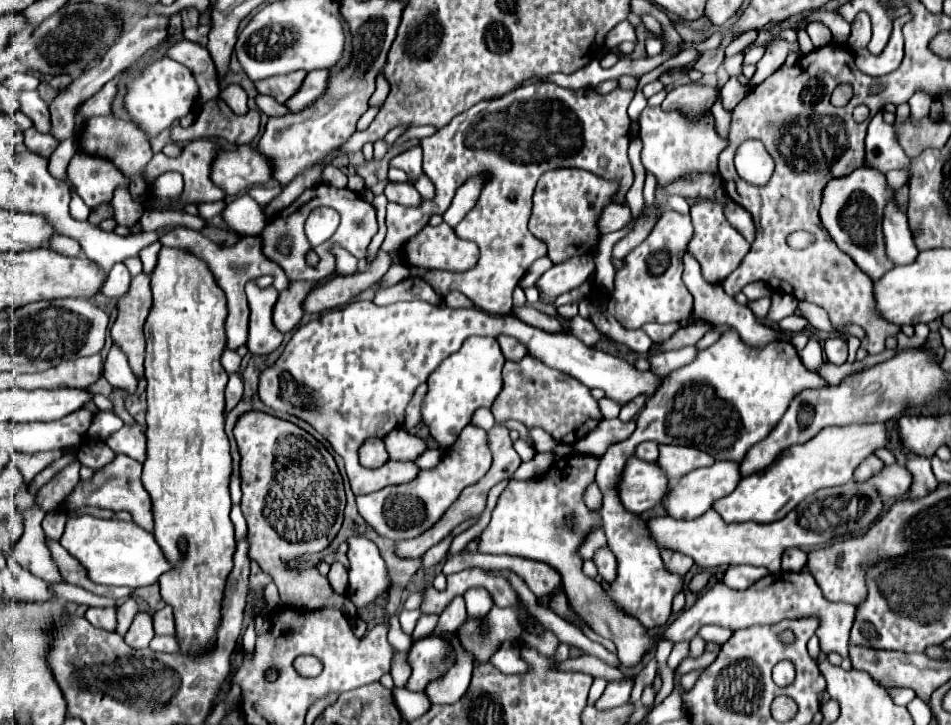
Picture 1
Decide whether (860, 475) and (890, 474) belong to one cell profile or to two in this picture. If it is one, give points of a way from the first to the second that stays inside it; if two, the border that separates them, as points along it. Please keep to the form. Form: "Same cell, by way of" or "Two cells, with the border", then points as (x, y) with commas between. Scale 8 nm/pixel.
Two cells, with the border (866, 482), (866, 480), (869, 477), (872, 477), (875, 473), (878, 473), (884, 467), (884, 465)

